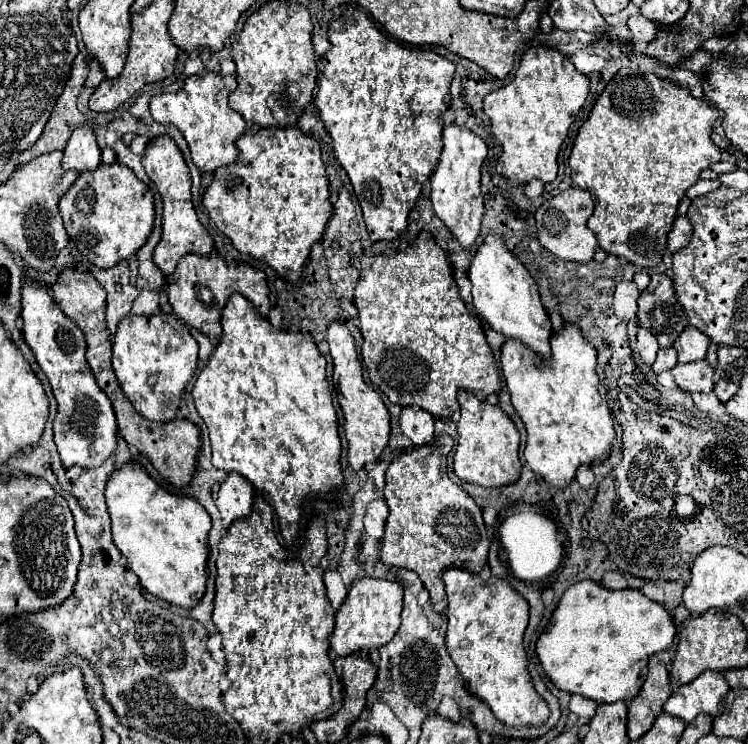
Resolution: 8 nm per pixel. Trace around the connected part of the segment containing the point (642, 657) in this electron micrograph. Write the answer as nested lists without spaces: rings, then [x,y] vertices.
[[[593,580],[575,582],[553,612],[553,626],[537,640],[537,656],[551,682],[595,702],[633,700],[645,682],[651,654],[667,650],[677,628],[663,604],[639,590],[609,590]]]

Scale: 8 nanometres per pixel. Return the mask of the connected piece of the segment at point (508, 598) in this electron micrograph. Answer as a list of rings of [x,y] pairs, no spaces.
[[[449,568],[443,574],[449,598],[445,646],[471,694],[481,698],[497,720],[505,726],[541,726],[549,712],[545,698],[533,686],[523,650],[523,636],[529,624],[529,604],[509,582],[491,576],[483,580],[461,568]]]

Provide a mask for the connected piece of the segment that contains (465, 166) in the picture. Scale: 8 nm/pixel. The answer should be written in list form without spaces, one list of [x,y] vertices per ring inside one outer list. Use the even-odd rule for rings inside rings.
[[[457,124],[445,126],[443,130],[443,152],[437,170],[431,174],[431,204],[437,218],[451,230],[461,248],[471,248],[481,230],[483,196],[479,190],[481,164],[487,158],[487,144],[471,130]]]

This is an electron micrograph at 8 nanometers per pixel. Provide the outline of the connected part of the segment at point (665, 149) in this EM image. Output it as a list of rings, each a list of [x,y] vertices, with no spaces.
[[[635,64],[621,68],[605,86],[589,120],[579,128],[569,156],[569,168],[573,184],[589,190],[595,198],[595,212],[589,218],[589,228],[607,254],[621,256],[641,268],[657,266],[663,260],[667,254],[667,236],[681,198],[699,180],[703,168],[721,160],[721,148],[711,138],[717,116],[715,106],[707,100],[693,98],[687,88],[645,72]]]

